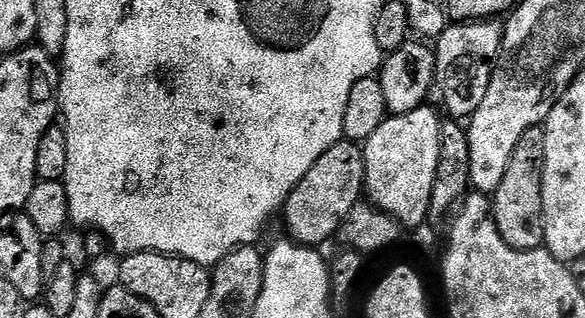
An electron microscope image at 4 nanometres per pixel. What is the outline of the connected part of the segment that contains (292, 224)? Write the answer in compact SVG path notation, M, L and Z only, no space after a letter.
M341 139L320 156L318 163L302 175L302 179L288 196L282 210L287 236L297 245L320 247L323 241L337 236L342 219L350 215L355 205L361 204L364 193L364 151L357 142Z

